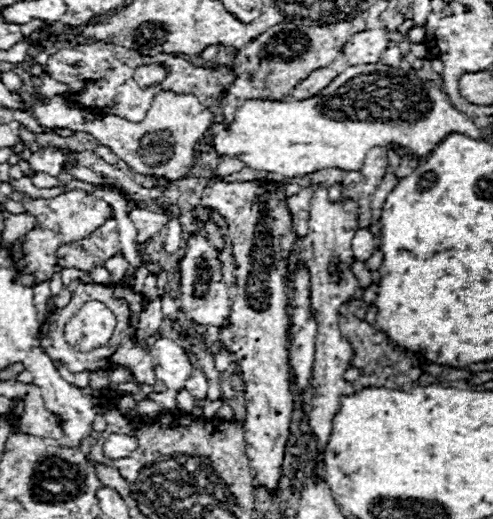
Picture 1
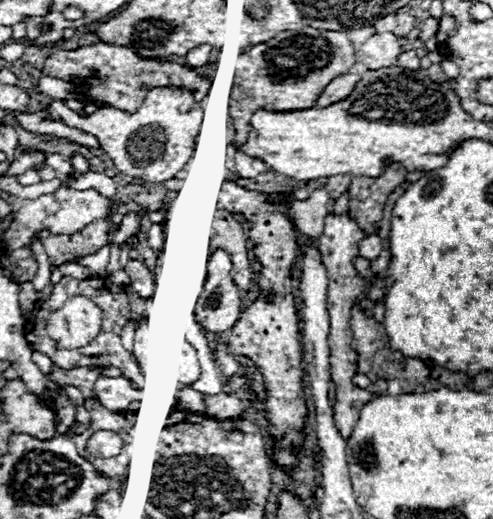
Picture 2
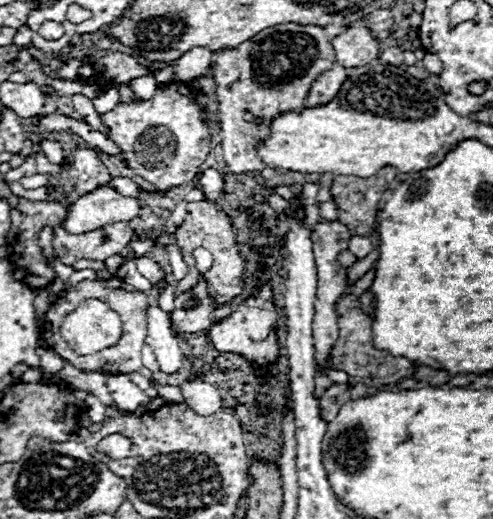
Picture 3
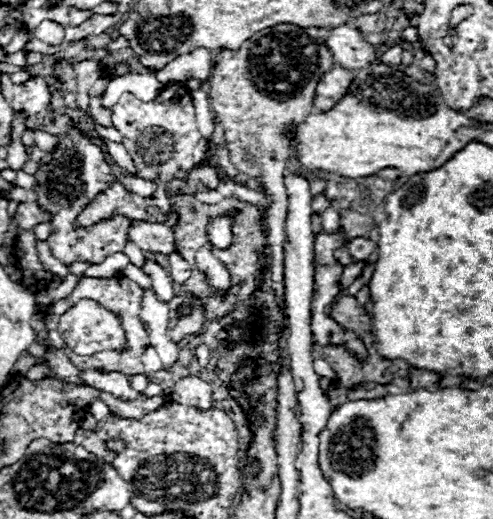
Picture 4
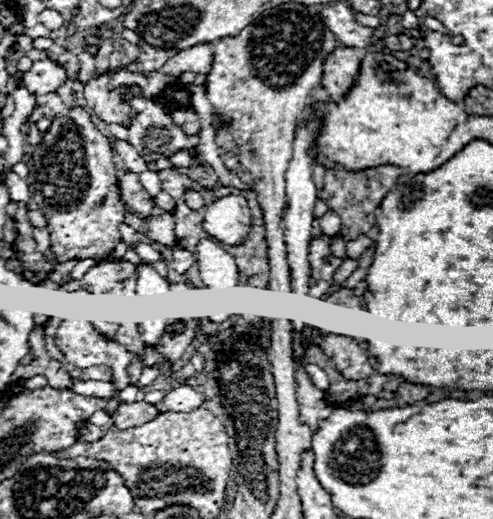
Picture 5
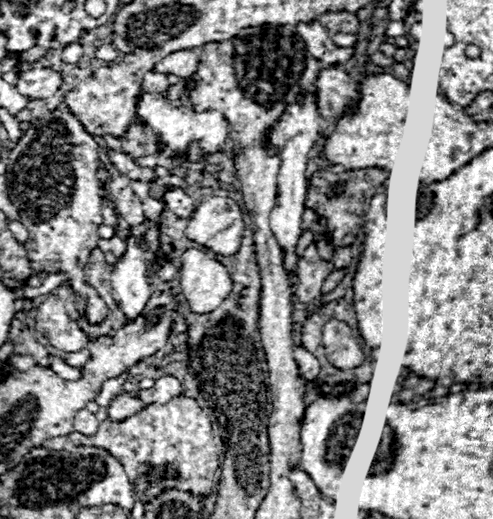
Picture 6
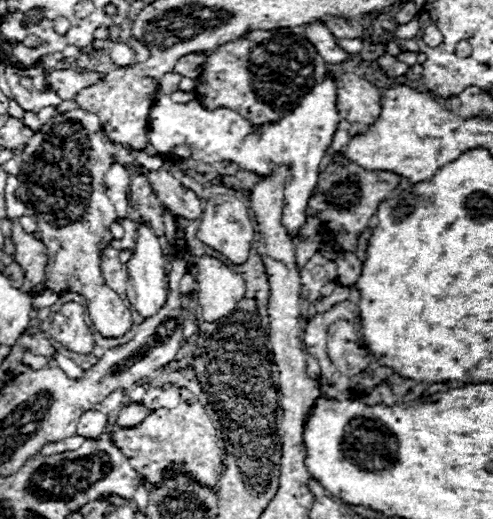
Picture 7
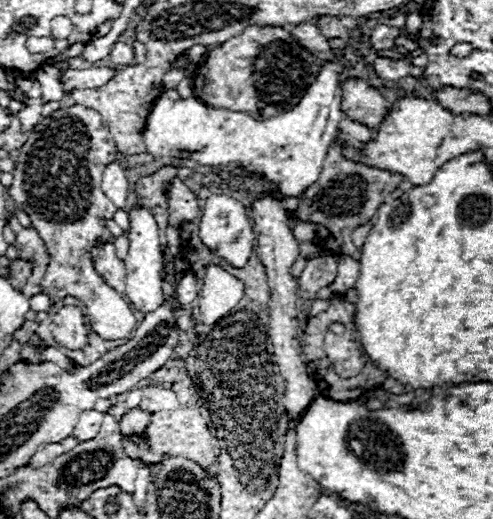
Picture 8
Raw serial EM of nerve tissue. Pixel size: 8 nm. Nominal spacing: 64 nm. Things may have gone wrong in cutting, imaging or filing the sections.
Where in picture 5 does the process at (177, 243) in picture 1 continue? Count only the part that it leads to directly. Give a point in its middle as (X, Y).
(183, 261)

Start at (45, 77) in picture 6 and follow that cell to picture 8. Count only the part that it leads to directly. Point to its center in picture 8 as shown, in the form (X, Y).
(93, 78)

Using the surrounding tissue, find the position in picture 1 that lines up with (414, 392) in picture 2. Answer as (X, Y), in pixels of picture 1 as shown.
(401, 389)

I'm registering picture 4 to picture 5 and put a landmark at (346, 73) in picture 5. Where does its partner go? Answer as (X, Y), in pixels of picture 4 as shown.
(344, 93)

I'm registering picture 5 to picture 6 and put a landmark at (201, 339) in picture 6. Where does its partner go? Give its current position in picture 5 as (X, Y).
(215, 353)

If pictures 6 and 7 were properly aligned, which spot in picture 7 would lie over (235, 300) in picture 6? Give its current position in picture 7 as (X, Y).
(246, 303)

